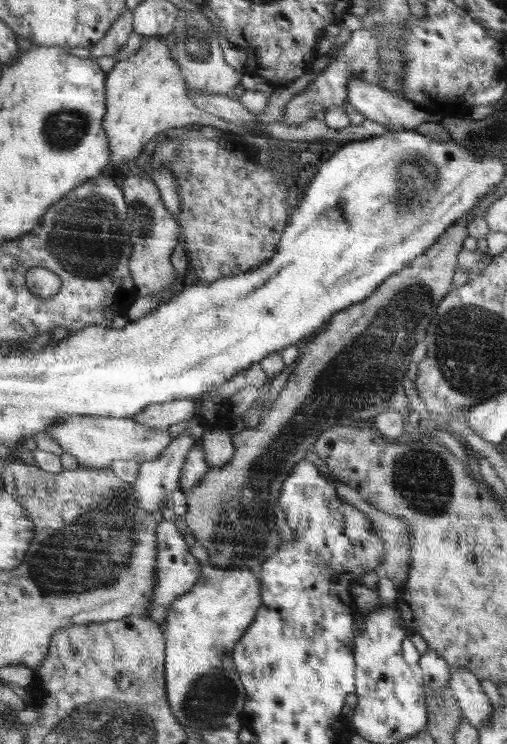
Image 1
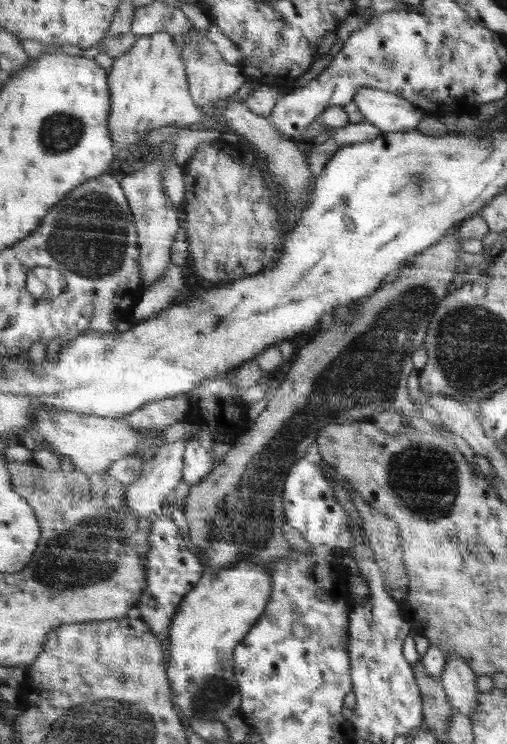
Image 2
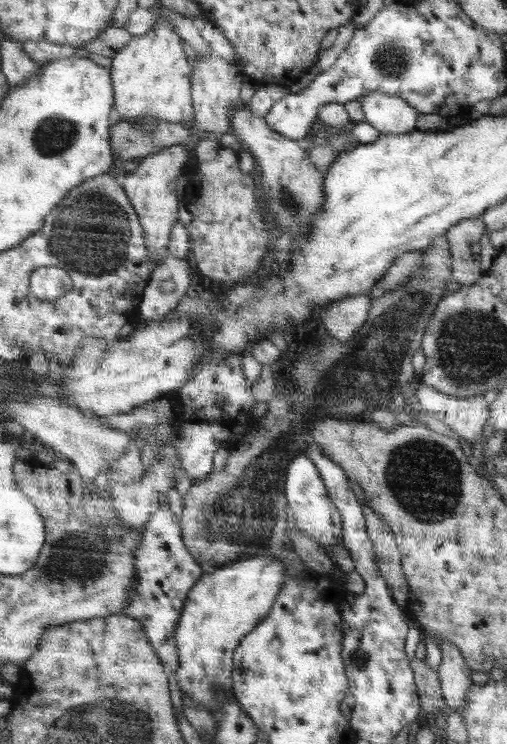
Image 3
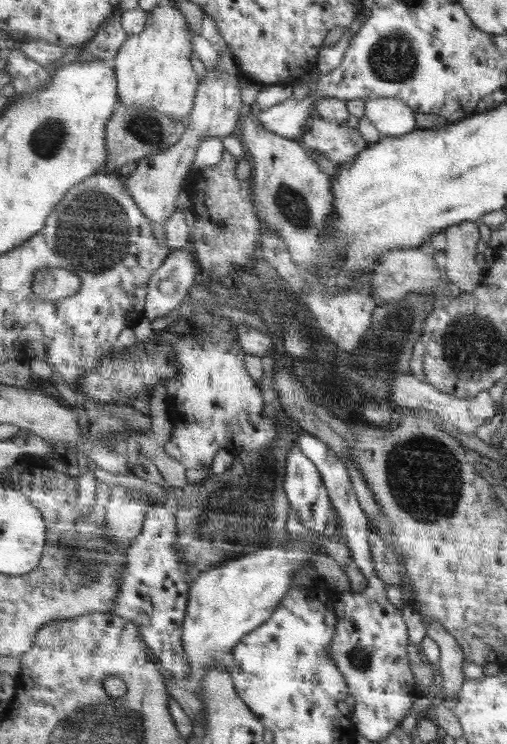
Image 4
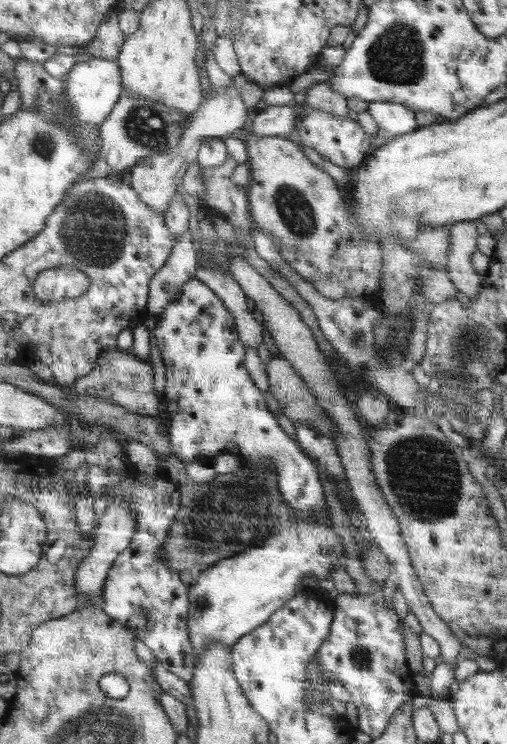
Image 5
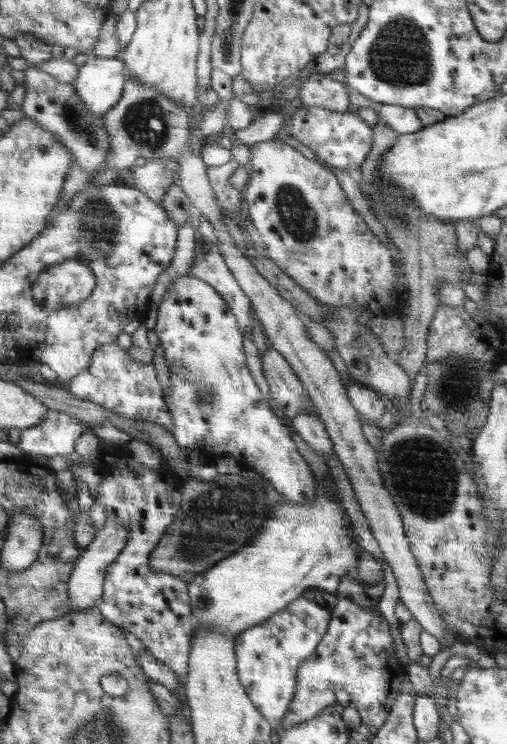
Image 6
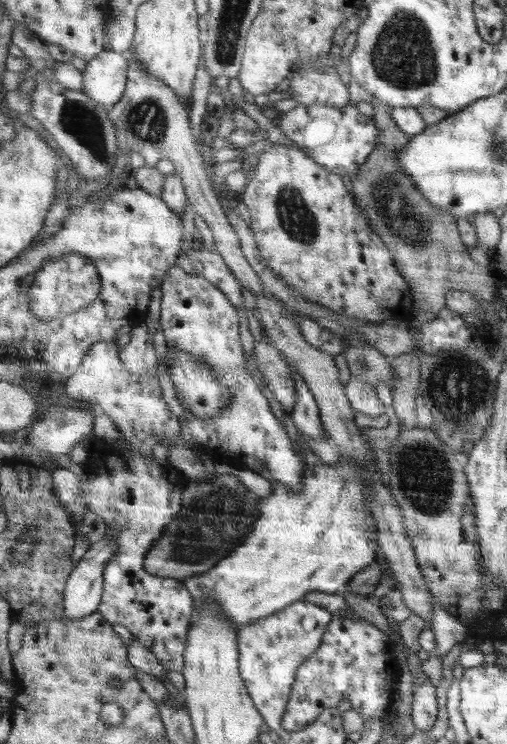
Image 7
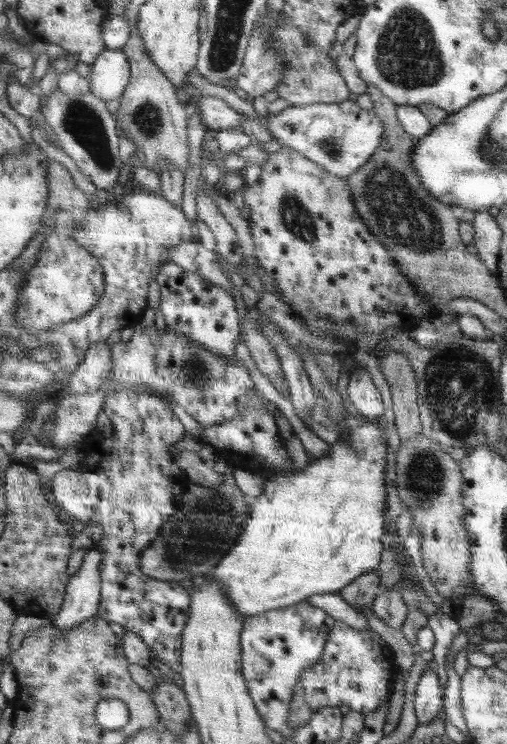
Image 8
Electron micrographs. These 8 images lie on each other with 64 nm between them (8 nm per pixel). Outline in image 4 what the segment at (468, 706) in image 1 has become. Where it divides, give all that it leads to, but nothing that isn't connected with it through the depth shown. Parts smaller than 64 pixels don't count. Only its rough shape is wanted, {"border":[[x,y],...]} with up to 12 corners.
{"border":[[423,618],[425,634],[439,646],[441,698],[455,700],[463,650],[439,622]]}

